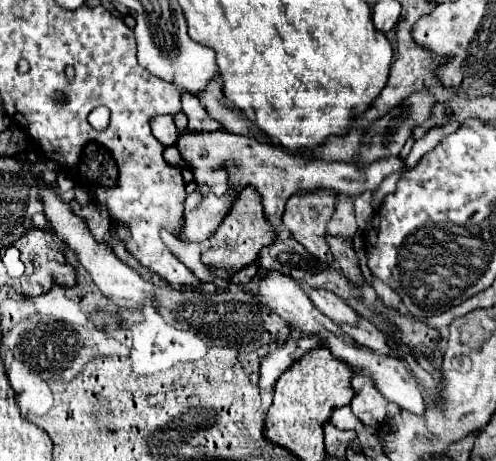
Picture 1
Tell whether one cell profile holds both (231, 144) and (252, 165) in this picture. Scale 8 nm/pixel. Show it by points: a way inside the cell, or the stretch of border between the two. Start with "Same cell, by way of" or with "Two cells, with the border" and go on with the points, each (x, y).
Same cell, by way of (241, 156)

